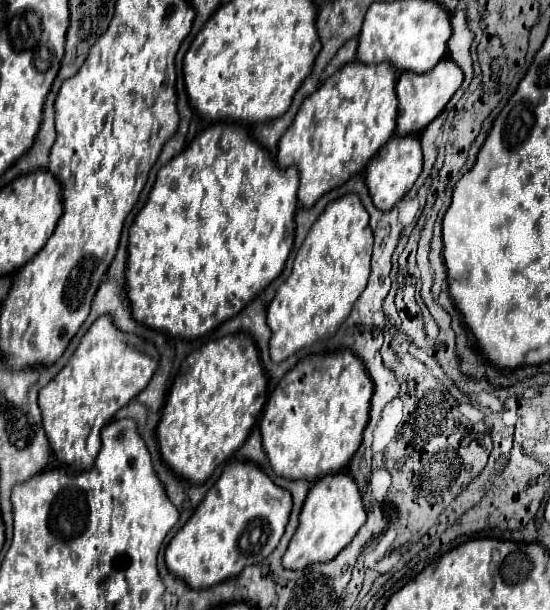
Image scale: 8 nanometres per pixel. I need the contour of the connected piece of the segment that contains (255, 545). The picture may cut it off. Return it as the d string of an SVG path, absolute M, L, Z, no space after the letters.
M228 463L214 487L206 493L188 523L174 535L164 553L168 571L194 589L212 587L236 577L244 567L264 561L284 535L292 511L290 493L272 483L254 463Z

